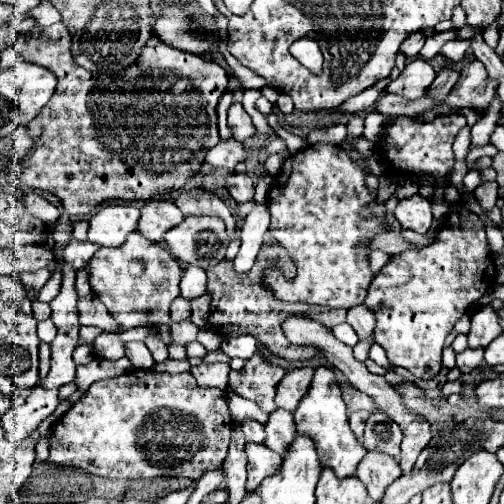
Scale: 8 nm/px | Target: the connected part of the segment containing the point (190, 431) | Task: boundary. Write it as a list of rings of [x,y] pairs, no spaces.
[[[131,372],[94,382],[86,396],[82,396],[70,410],[52,426],[50,458],[52,464],[82,468],[104,478],[156,478],[156,476],[184,476],[196,480],[202,472],[222,468],[228,454],[232,420],[226,404],[226,392],[218,388],[200,388],[196,378],[186,374],[156,374]]]

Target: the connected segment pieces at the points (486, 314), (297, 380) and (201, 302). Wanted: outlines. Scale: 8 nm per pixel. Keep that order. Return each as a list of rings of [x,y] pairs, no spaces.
[[[484,306],[472,316],[472,326],[468,332],[468,348],[486,348],[502,332],[498,324],[498,314]]]
[[[302,366],[286,372],[284,380],[280,380],[280,384],[276,386],[276,406],[294,412],[296,404],[308,390],[312,376],[314,376],[314,368],[310,366]]]
[[[205,293],[202,296],[193,299],[191,302],[192,313],[190,319],[201,329],[207,324],[207,319],[210,315],[210,302],[211,295],[209,293]]]

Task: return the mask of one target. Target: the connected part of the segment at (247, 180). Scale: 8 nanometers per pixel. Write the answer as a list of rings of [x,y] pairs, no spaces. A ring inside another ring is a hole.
[[[230,174],[226,180],[226,188],[238,204],[250,202],[254,198],[254,184],[252,178],[246,174]]]

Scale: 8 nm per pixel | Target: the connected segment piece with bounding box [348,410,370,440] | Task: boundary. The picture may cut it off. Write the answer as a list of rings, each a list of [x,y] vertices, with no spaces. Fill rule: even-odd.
[[[366,410],[352,412],[352,414],[348,416],[348,418],[350,418],[350,428],[352,428],[352,432],[354,432],[354,436],[356,436],[358,440],[362,440],[362,432],[364,432],[364,424],[366,424],[368,416],[370,416],[370,412],[366,412]]]

